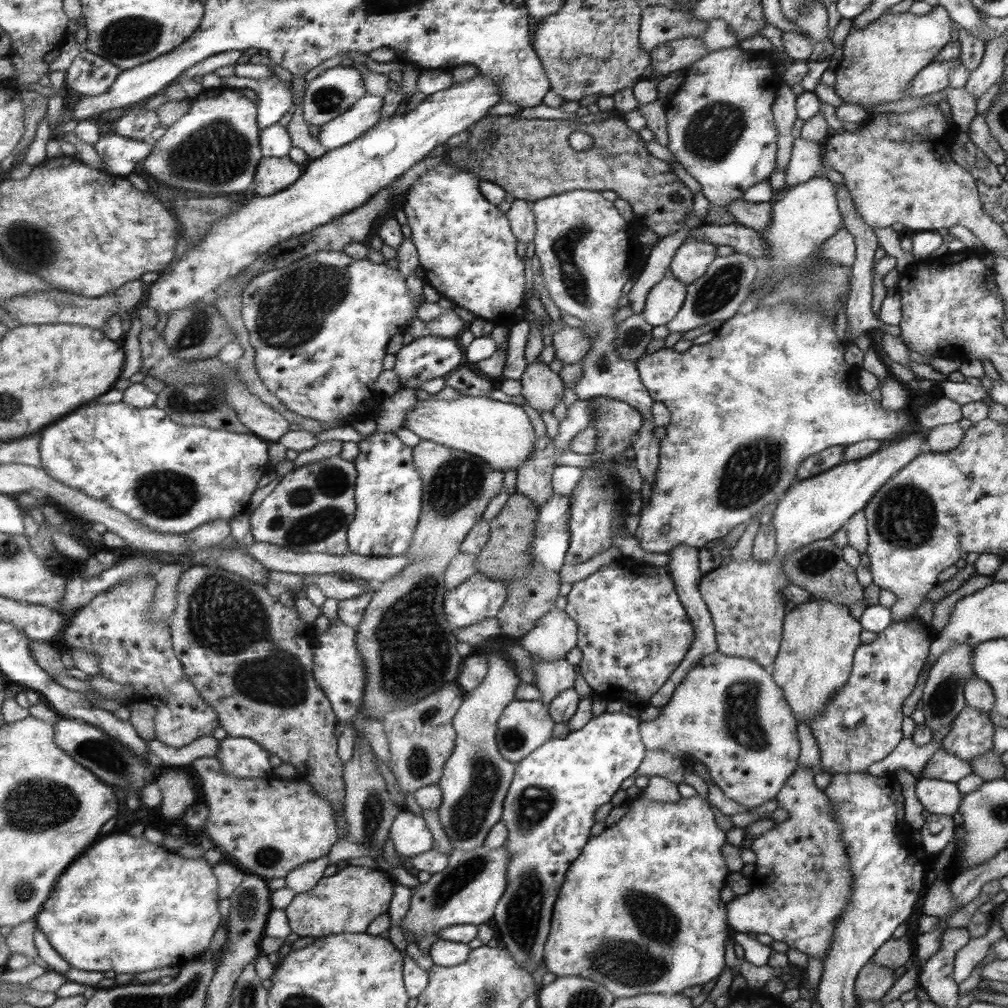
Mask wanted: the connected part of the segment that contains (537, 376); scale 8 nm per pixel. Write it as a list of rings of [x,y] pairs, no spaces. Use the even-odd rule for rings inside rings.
[[[538,358],[526,367],[519,379],[524,400],[539,414],[554,411],[554,407],[563,401],[565,384],[559,373],[542,364]]]

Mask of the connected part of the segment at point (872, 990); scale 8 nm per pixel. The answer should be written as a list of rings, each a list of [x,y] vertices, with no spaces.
[[[869,961],[869,964],[859,972],[859,978],[855,982],[855,994],[859,1000],[880,1001],[897,978],[896,970]]]

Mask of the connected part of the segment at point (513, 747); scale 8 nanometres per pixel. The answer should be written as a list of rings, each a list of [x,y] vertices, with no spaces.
[[[514,700],[504,709],[498,724],[498,746],[504,759],[518,764],[552,739],[555,721],[549,707],[539,700]]]

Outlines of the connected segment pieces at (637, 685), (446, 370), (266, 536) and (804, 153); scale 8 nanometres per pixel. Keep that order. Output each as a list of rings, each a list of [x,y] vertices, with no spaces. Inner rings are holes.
[[[628,557],[603,565],[593,574],[575,582],[567,596],[564,612],[578,626],[577,648],[583,654],[579,664],[581,674],[594,694],[608,702],[628,701],[639,707],[647,706],[652,696],[663,689],[695,642],[695,628],[686,607],[680,602],[678,588],[667,567],[650,565]]]
[[[428,335],[414,339],[404,345],[396,354],[396,361],[393,369],[397,372],[402,388],[418,388],[418,385],[426,380],[436,377],[443,377],[458,370],[464,364],[465,351],[455,338],[440,338],[439,336]]]
[[[340,454],[294,468],[252,511],[249,529],[254,540],[292,552],[332,555],[349,552],[347,532],[355,520],[357,479],[354,461],[342,459]]]
[[[802,135],[796,136],[791,160],[786,167],[786,186],[782,188],[782,192],[806,183],[812,178],[826,177],[827,169],[822,163],[823,152],[823,143],[816,144],[812,140],[804,140]]]

